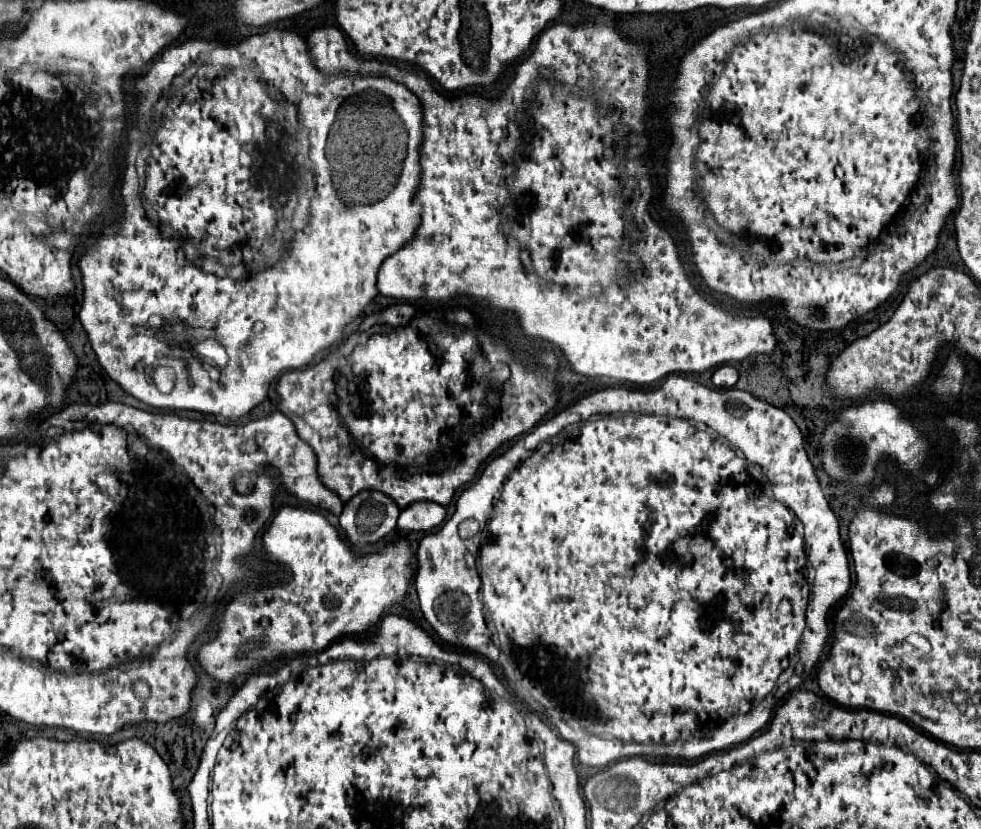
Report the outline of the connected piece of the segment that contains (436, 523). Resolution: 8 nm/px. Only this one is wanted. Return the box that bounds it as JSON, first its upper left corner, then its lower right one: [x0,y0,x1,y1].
[398,501,446,533]

